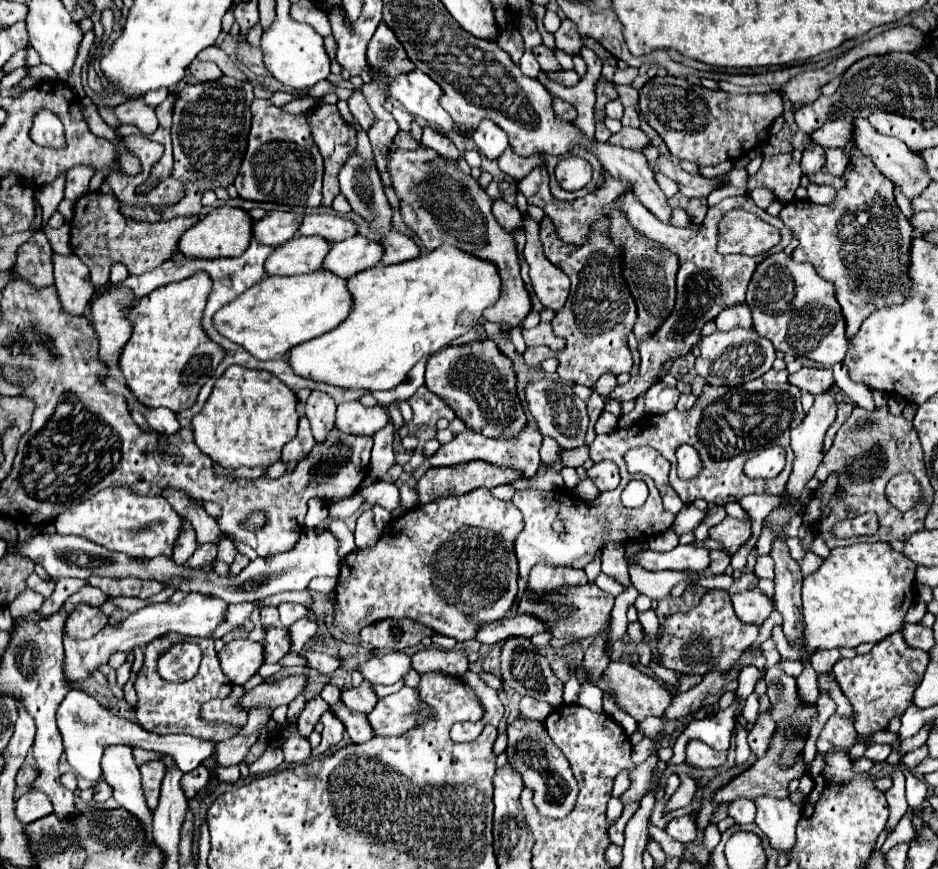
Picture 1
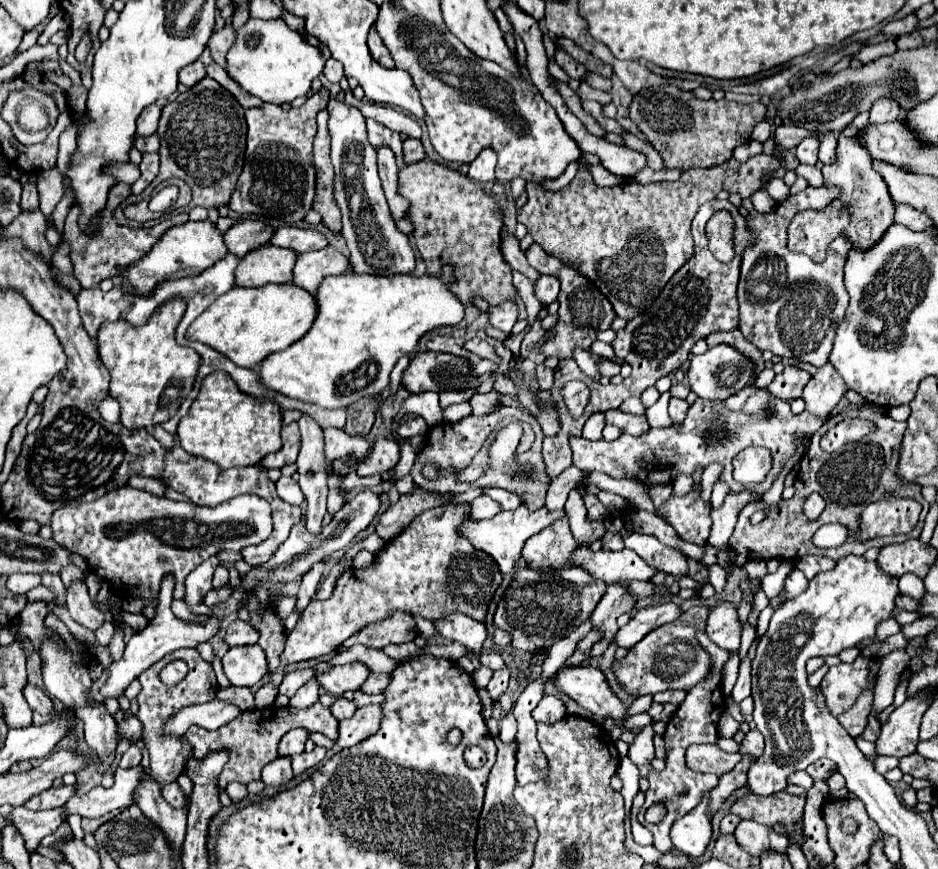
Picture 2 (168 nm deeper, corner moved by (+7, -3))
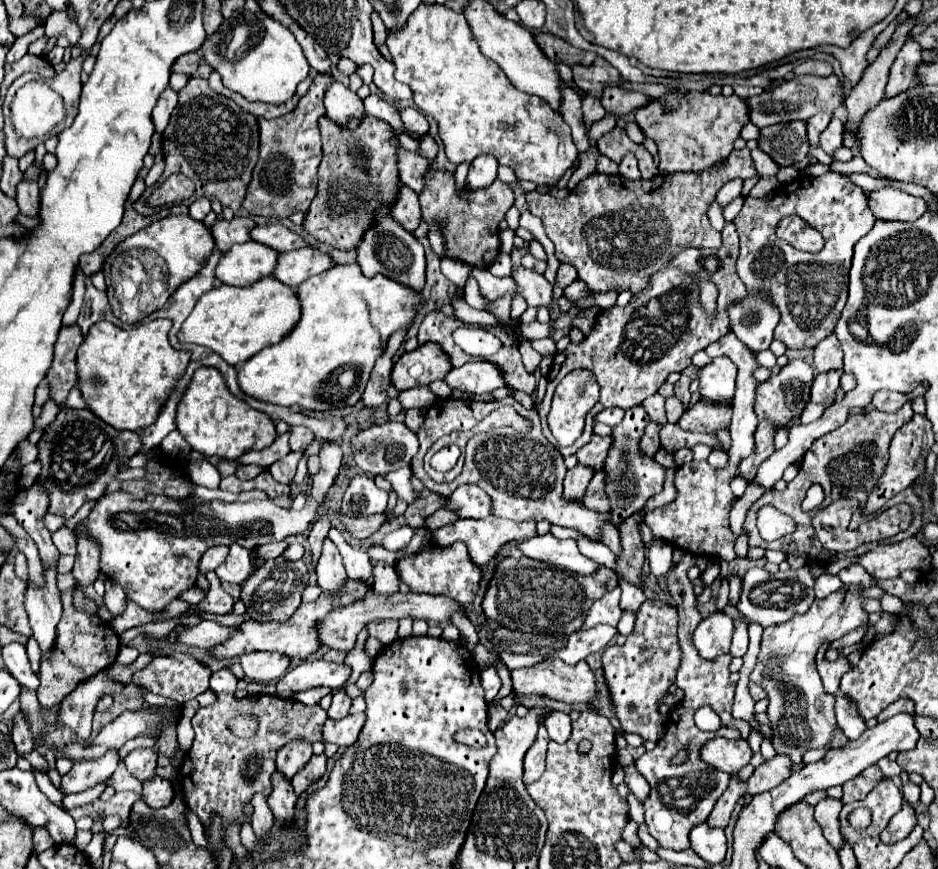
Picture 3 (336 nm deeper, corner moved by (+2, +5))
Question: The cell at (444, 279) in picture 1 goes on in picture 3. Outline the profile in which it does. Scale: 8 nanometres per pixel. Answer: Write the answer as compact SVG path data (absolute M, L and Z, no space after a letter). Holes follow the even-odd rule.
M358 264L332 266L326 272L304 280L296 288L300 302L300 322L282 338L282 342L264 348L238 370L238 386L252 398L278 406L298 406L312 412L332 412L336 408L354 406L366 388L376 358L384 352L388 336L400 328L408 328L420 310L422 298L386 276L366 278Z

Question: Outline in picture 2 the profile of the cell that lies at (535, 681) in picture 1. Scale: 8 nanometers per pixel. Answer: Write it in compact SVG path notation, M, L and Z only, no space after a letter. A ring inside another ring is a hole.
M553 694L543 696L539 706L533 710L533 718L537 722L557 722L557 720L561 720L561 716L565 716L565 706L563 706L561 698L553 696Z

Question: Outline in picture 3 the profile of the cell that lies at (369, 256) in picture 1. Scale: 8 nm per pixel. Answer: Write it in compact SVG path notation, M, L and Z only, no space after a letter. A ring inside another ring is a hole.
M306 246L306 248L298 248L294 252L280 254L272 276L276 280L280 280L282 284L294 288L300 282L304 282L306 278L322 274L330 266L332 266L330 256Z

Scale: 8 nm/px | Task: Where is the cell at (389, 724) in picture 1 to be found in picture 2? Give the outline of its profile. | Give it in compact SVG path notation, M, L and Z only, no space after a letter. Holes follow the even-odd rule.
M381 704L365 706L355 712L353 718L339 722L339 740L341 748L355 746L365 738L373 736L381 728Z

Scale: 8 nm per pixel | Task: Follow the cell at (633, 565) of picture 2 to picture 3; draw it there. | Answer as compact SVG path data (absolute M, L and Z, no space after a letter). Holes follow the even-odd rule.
M552 534L522 540L516 548L528 558L550 562L576 574L592 574L598 570L598 564L594 560L580 554L574 540L558 540Z

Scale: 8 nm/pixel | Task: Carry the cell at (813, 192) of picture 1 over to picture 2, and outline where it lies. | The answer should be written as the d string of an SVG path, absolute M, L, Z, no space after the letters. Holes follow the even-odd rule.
M807 186L803 192L789 196L773 212L749 212L747 224L757 234L755 244L743 252L739 280L739 330L759 350L771 350L781 358L797 358L813 366L829 362L837 324L845 318L849 296L843 286L843 266L849 252L849 242L837 238L827 250L827 260L815 264L809 256L787 250L787 226L801 210L821 210L833 198L835 188Z

